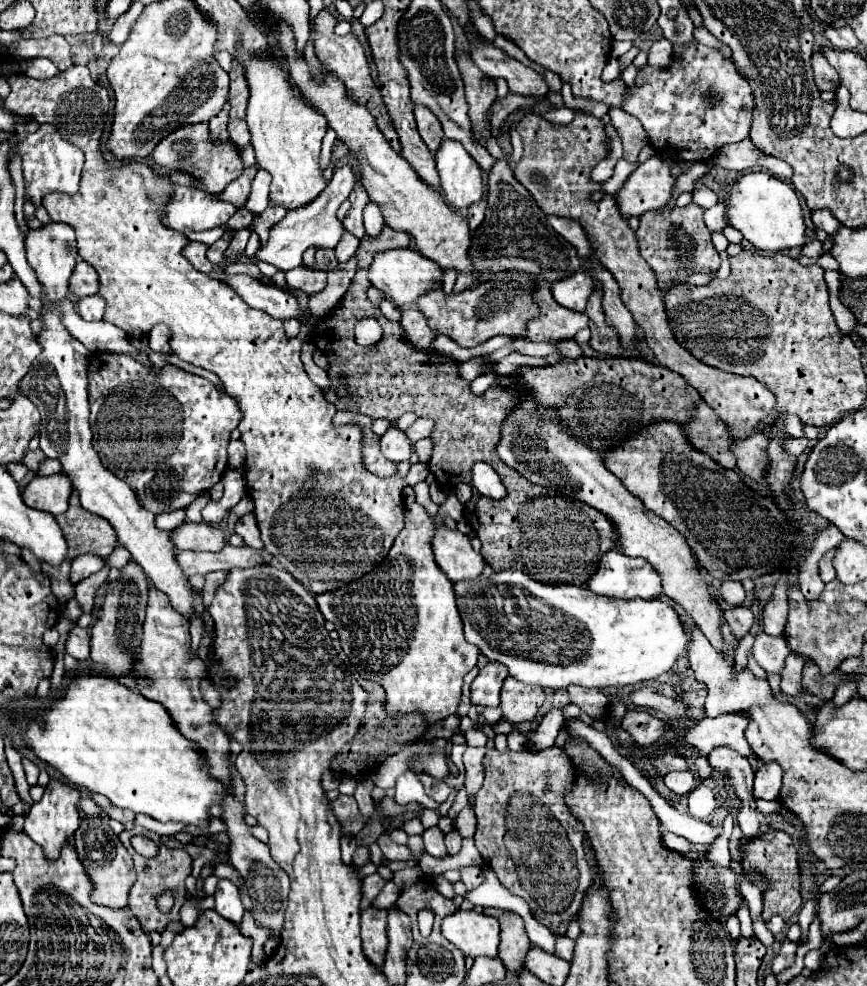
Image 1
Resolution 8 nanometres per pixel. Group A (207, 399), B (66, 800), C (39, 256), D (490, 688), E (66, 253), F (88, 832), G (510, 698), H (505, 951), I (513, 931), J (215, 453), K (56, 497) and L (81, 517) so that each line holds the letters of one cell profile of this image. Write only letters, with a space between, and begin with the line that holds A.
A J
B
C E
D
F
G
H I
K
L

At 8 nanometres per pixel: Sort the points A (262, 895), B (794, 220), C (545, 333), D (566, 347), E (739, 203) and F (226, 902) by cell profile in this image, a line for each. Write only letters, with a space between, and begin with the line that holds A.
A
B E
C
D
F

